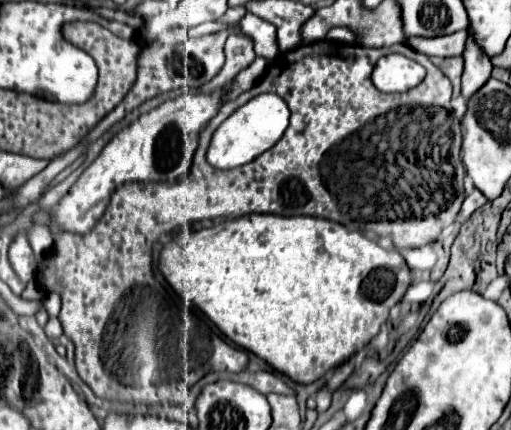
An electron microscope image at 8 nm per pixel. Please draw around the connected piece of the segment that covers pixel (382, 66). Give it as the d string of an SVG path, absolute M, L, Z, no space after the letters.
M386 55L378 59L372 71L372 83L384 93L402 93L416 87L426 71L408 57Z

